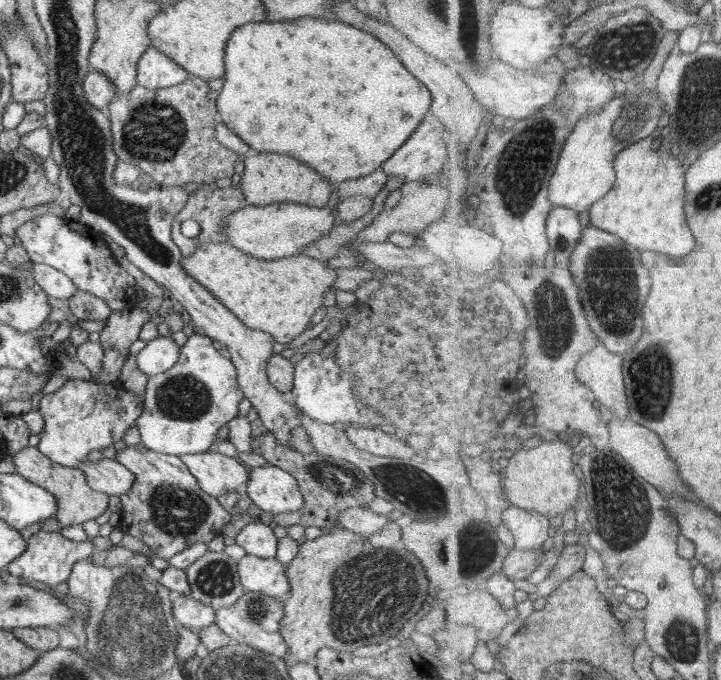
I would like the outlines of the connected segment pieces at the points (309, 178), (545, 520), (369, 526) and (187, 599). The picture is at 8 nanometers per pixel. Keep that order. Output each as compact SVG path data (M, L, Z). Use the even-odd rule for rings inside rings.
M248 154L245 155L245 167L240 179L240 188L245 194L247 204L254 206L270 206L274 203L296 203L315 207L324 207L332 201L333 184L328 184L316 170L310 166L280 154Z
M513 505L504 513L506 526L516 538L516 546L521 549L540 549L552 536L551 516L530 512Z
M368 507L348 508L348 510L340 512L337 525L353 530L354 533L360 533L369 539L381 531L388 521L388 516L378 515Z
M191 594L173 595L172 610L175 621L196 634L201 628L210 627L215 622L215 610L210 605L194 600Z

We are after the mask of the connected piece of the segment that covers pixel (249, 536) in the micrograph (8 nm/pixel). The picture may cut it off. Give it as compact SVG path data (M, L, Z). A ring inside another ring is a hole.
M253 521L245 525L235 539L247 555L272 558L277 555L278 539L273 529L273 525Z

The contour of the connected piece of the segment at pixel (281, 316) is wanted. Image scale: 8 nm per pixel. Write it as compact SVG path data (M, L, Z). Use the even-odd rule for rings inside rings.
M228 243L199 244L198 248L188 257L181 260L183 269L195 278L205 289L230 309L248 328L270 333L274 342L290 343L296 336L304 332L310 318L318 308L323 306L324 293L331 290L337 277L336 270L327 262L305 255L286 256L278 259L264 260L251 257L238 251Z

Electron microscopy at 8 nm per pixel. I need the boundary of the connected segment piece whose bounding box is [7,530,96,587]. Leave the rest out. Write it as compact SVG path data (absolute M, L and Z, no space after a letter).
M38 531L33 534L28 542L26 550L15 558L7 567L12 574L12 579L18 577L24 580L35 580L51 587L67 582L72 567L81 560L90 558L95 544L86 541L74 541L64 537L60 532Z

